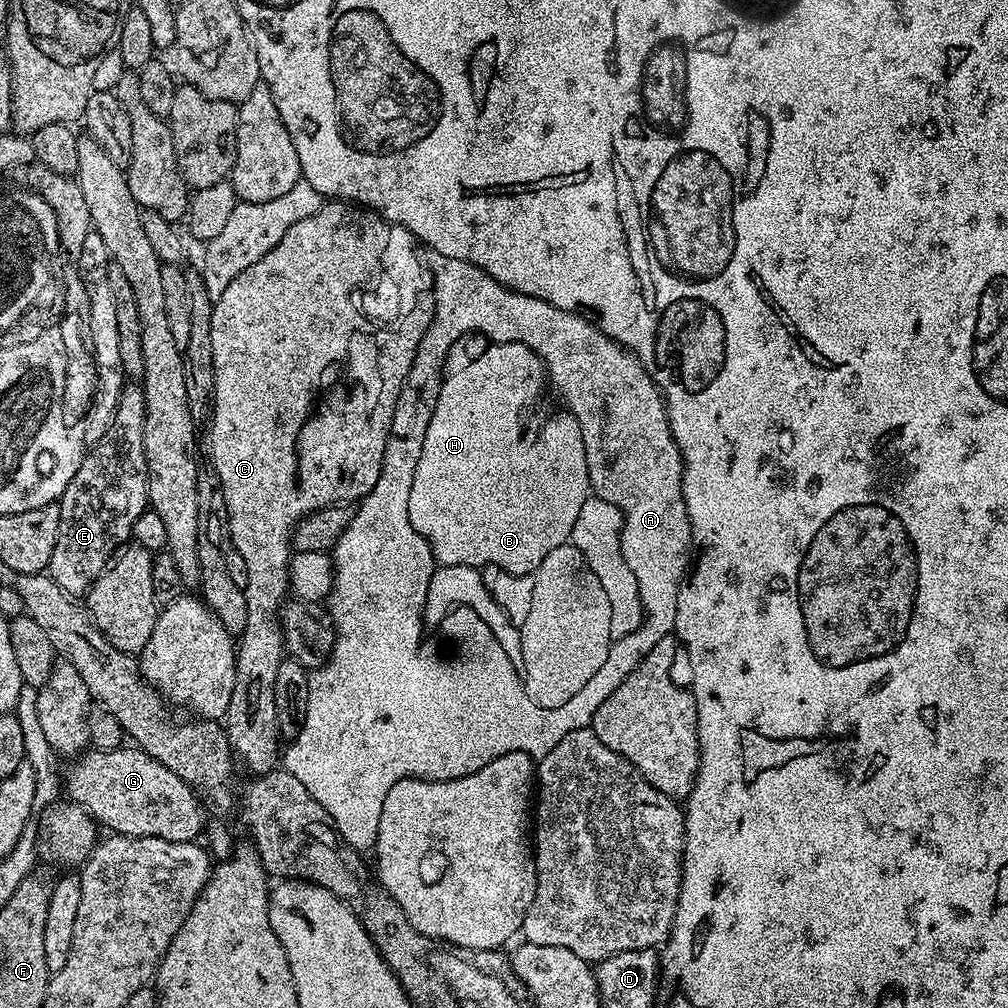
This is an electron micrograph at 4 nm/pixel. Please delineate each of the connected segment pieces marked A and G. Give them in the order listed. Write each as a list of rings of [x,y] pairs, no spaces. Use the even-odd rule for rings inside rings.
[[[433,255],[431,259],[432,289],[434,290],[434,298],[436,299],[436,313],[426,330],[426,334],[422,338],[422,342],[418,346],[418,350],[414,354],[412,369],[404,383],[406,385],[406,396],[402,394],[400,432],[394,435],[398,446],[400,446],[398,448],[398,458],[394,456],[394,464],[387,466],[387,468],[392,468],[390,476],[388,476],[388,482],[386,482],[386,476],[380,476],[374,486],[374,490],[370,490],[370,494],[366,494],[359,501],[358,507],[360,509],[357,507],[353,511],[350,526],[346,526],[342,538],[338,538],[335,548],[330,553],[334,565],[334,587],[326,604],[330,609],[330,615],[335,624],[336,644],[333,646],[328,660],[309,675],[310,698],[306,702],[306,722],[304,723],[304,729],[298,734],[298,738],[291,741],[282,752],[283,767],[290,774],[294,774],[294,778],[298,778],[298,782],[302,782],[302,786],[306,786],[306,790],[310,790],[310,794],[324,807],[326,814],[330,814],[332,826],[339,832],[340,837],[351,848],[357,850],[365,850],[364,848],[368,848],[368,850],[375,849],[376,839],[378,838],[376,818],[382,814],[382,802],[386,802],[386,794],[390,790],[390,786],[394,786],[394,782],[410,779],[453,780],[454,778],[466,778],[466,774],[474,774],[474,770],[482,770],[482,766],[494,762],[494,758],[505,756],[511,752],[525,752],[527,756],[532,757],[533,761],[539,762],[543,756],[550,754],[550,750],[554,750],[554,746],[558,746],[558,742],[562,742],[562,738],[566,738],[566,734],[570,734],[574,730],[582,730],[589,727],[594,714],[598,710],[598,706],[602,706],[602,702],[606,702],[606,698],[610,698],[610,694],[614,694],[614,690],[618,690],[618,686],[622,686],[622,682],[636,669],[638,662],[642,662],[642,658],[646,658],[646,654],[650,654],[650,650],[654,650],[655,644],[662,642],[662,638],[675,633],[676,615],[678,614],[678,590],[681,584],[684,583],[686,573],[690,568],[688,551],[691,553],[694,548],[692,527],[690,526],[690,518],[686,514],[686,502],[682,494],[684,460],[680,457],[680,451],[674,442],[672,431],[668,425],[668,409],[664,402],[664,396],[660,393],[660,388],[657,384],[650,378],[650,374],[642,366],[639,358],[633,352],[628,351],[628,349],[621,348],[619,344],[615,344],[612,339],[597,330],[586,318],[576,316],[566,310],[558,310],[554,306],[550,306],[533,296],[527,296],[521,292],[511,292],[509,288],[502,286],[494,278],[490,278],[490,274],[486,274],[486,270],[482,270],[470,262],[462,262],[458,258],[446,258],[445,256],[438,255]],[[467,332],[481,332],[482,335],[489,336],[487,339],[492,342],[517,340],[520,344],[525,344],[530,350],[534,350],[537,356],[544,361],[546,376],[550,381],[551,387],[552,384],[556,387],[557,394],[564,399],[564,404],[568,407],[565,409],[576,419],[578,426],[582,430],[584,449],[586,450],[586,466],[588,467],[588,482],[591,491],[595,495],[601,496],[606,502],[616,505],[620,509],[620,513],[624,515],[624,528],[620,531],[622,554],[626,558],[626,566],[630,566],[630,570],[634,570],[634,578],[638,578],[638,594],[642,598],[644,617],[648,620],[648,624],[644,624],[644,628],[640,628],[640,632],[636,632],[636,636],[632,636],[632,640],[624,640],[624,644],[620,644],[620,648],[616,648],[616,652],[612,652],[612,660],[608,660],[608,664],[604,664],[604,668],[600,668],[600,672],[596,672],[596,680],[592,680],[592,684],[588,684],[588,688],[584,688],[584,692],[580,692],[580,696],[576,696],[576,700],[572,700],[572,704],[568,704],[568,708],[548,709],[547,711],[536,712],[536,708],[532,708],[532,704],[528,704],[528,700],[524,700],[524,695],[526,694],[525,692],[520,692],[520,679],[522,676],[518,671],[517,665],[514,664],[508,668],[508,662],[511,660],[511,657],[502,648],[502,643],[498,642],[489,626],[486,626],[486,622],[482,622],[482,618],[470,608],[454,608],[435,629],[436,637],[429,644],[424,644],[420,648],[420,639],[423,638],[424,631],[426,631],[424,603],[426,602],[427,587],[430,586],[431,576],[436,572],[438,565],[432,557],[432,546],[428,543],[427,535],[421,529],[410,526],[410,514],[408,513],[410,482],[414,482],[414,466],[418,466],[418,454],[422,450],[422,438],[426,434],[428,417],[434,414],[434,406],[438,406],[438,394],[446,375],[444,355],[451,350],[452,340],[462,339]]]
[[[121,746],[112,751],[91,749],[71,764],[73,765],[62,776],[67,799],[91,813],[93,819],[99,825],[110,828],[108,830],[111,833],[130,837],[158,837],[167,841],[195,841],[203,833],[206,818],[202,816],[195,789],[182,782],[182,778],[169,767],[162,766],[140,749],[134,746]]]

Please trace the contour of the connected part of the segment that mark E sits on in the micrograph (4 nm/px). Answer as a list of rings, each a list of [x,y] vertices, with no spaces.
[[[125,383],[110,430],[85,451],[78,474],[70,478],[59,498],[58,538],[46,572],[68,596],[80,598],[87,593],[113,557],[132,540],[134,522],[149,511],[145,426],[144,385]]]

